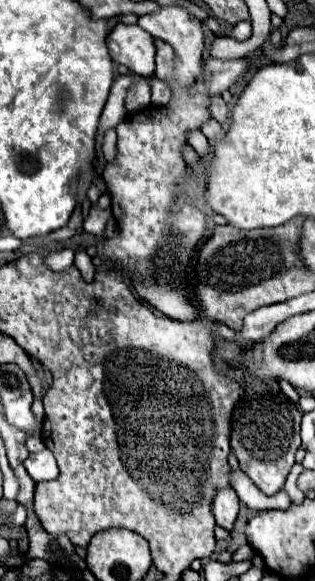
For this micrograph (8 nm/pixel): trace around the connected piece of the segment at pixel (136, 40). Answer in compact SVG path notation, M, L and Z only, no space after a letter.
M117 23L107 35L107 47L111 59L129 67L133 73L141 77L155 73L155 43L139 25Z

